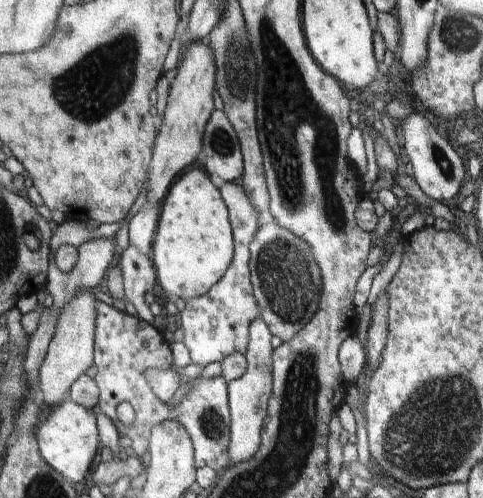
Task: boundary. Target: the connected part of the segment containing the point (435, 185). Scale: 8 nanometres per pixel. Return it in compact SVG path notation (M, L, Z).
M415 108L397 125L400 143L408 153L416 183L420 185L422 192L440 202L452 200L454 196L459 195L465 177L465 168L460 156L453 148L453 143L442 138L425 114L420 114Z

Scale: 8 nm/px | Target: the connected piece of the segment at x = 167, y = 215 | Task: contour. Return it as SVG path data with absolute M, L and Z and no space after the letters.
M200 168L188 170L172 184L161 204L150 258L160 286L171 299L190 301L206 295L225 276L233 262L234 242L229 211L209 177Z

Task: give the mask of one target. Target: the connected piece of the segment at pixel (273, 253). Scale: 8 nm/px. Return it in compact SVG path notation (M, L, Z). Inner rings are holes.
M276 220L258 228L249 245L249 252L251 284L260 318L273 336L289 342L319 310L323 279L317 259L302 238L289 232Z

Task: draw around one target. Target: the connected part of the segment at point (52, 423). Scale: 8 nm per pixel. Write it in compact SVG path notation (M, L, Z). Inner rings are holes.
M67 399L64 403L52 407L46 420L37 426L35 440L42 459L53 470L70 482L84 482L94 456L98 452L99 433L97 419L92 409L83 408Z

